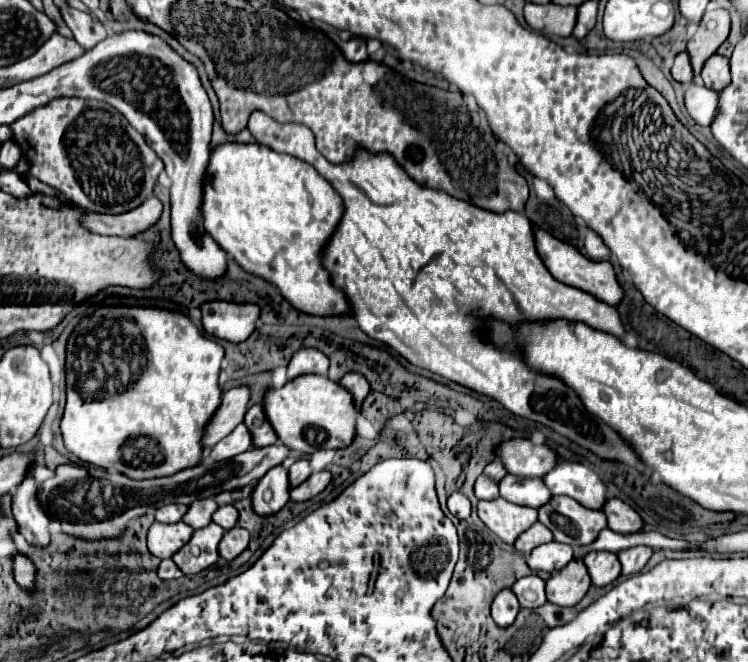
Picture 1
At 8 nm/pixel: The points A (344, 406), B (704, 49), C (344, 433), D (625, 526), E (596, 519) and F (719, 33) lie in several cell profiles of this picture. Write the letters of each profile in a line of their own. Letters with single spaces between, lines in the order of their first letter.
A C
B F
D
E

